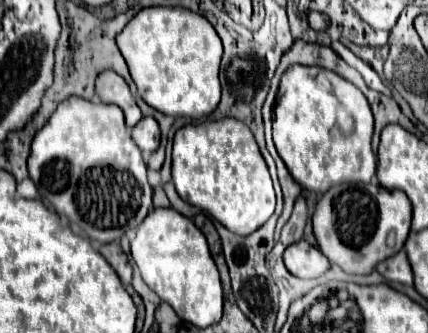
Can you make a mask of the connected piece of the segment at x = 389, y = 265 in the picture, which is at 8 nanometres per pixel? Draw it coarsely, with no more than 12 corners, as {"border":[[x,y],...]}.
{"border":[[406,251],[378,263],[388,281],[412,285]]}

